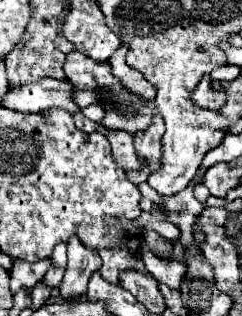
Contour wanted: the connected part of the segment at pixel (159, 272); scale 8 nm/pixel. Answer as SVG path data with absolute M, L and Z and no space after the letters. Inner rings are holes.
M147 245L141 247L141 255L143 255L145 267L149 269L149 273L153 273L153 277L155 277L159 283L165 283L165 285L169 285L169 287L179 289L181 279L183 279L183 275L185 275L185 263L183 263L183 261L169 261L169 263L167 263L167 261L159 259L157 255L153 255Z

